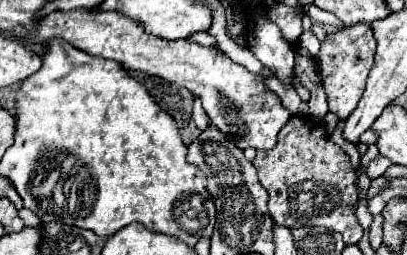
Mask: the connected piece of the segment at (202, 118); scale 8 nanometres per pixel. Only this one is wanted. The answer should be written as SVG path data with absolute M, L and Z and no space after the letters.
M198 100L194 102L194 114L192 114L192 120L196 122L196 126L198 126L202 132L208 128L208 114L204 112L204 108L200 106Z

